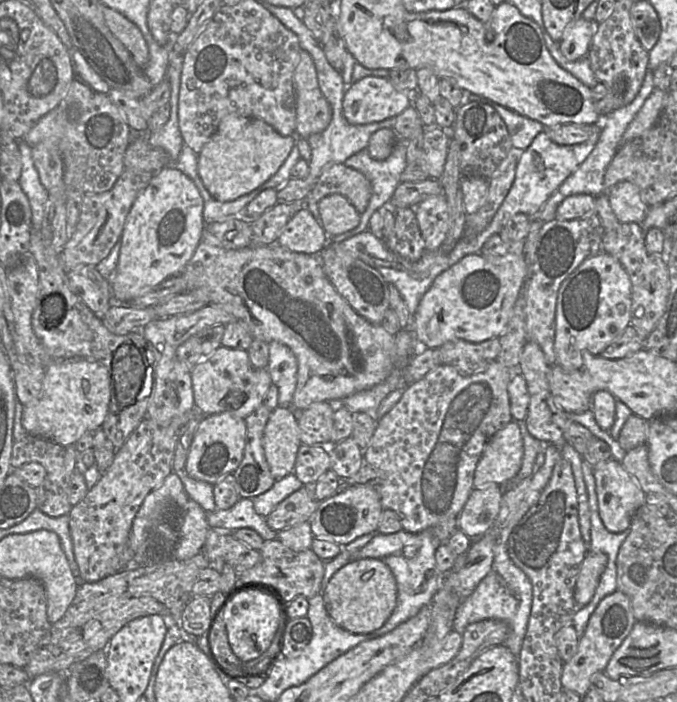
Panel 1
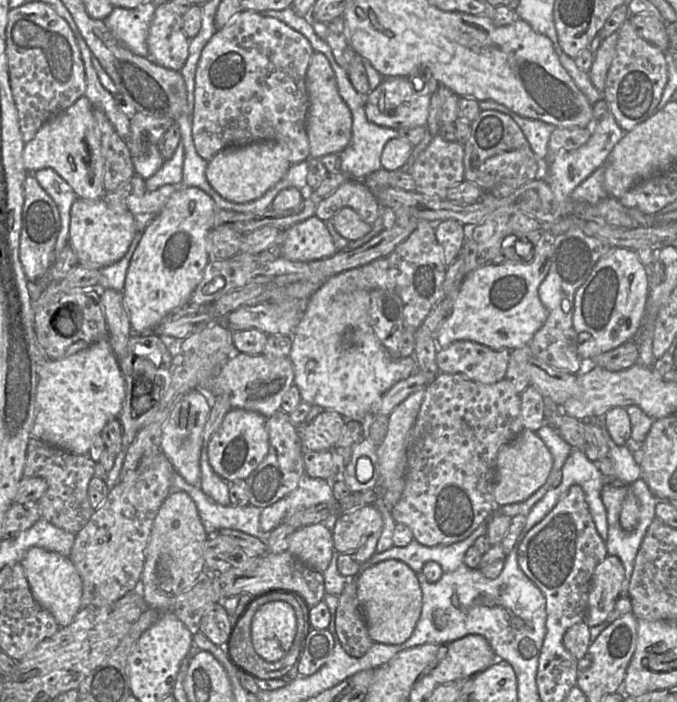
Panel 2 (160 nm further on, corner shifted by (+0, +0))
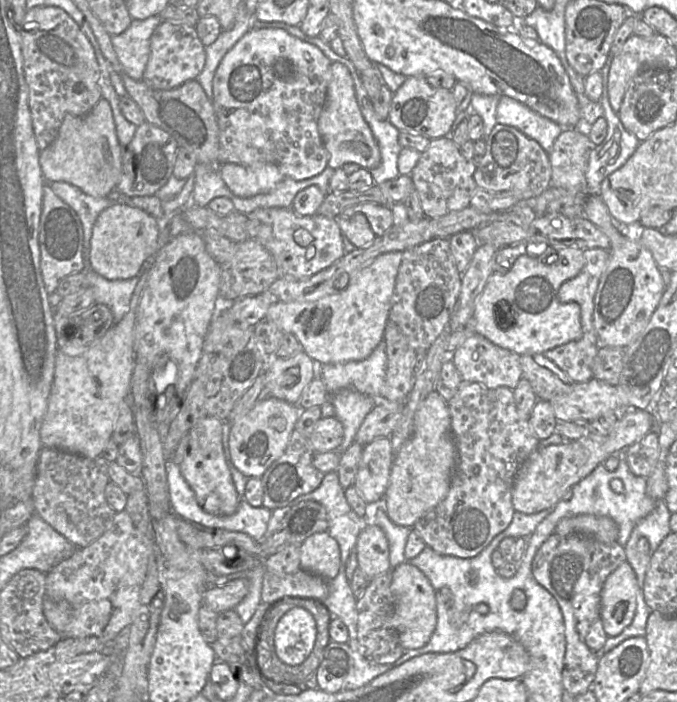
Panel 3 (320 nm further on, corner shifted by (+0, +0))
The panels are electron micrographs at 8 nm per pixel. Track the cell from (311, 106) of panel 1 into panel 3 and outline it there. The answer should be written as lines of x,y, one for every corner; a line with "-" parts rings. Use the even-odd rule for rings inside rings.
332,62
330,73
326,101
318,120
320,135
330,154
328,167
336,170
342,168
344,164
354,163
369,171
377,168
381,163
381,153
361,113
350,72
343,64

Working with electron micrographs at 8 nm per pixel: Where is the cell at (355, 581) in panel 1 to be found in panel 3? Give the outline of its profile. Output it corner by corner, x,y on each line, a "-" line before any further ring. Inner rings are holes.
404,562
394,567
391,573
391,592
395,599
392,624
398,639
405,649
422,648
433,634
437,623
435,590
427,577
414,565

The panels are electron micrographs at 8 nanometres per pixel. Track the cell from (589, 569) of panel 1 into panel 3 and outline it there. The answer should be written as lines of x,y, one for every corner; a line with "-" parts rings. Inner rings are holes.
626,561
606,578
601,593
600,619
609,637
620,635
633,621
638,585

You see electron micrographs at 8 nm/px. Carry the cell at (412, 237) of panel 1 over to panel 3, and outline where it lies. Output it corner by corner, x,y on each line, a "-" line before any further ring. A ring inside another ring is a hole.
434,238
402,253
389,319
401,329
415,352
426,352
449,323
459,299
461,277
447,238

